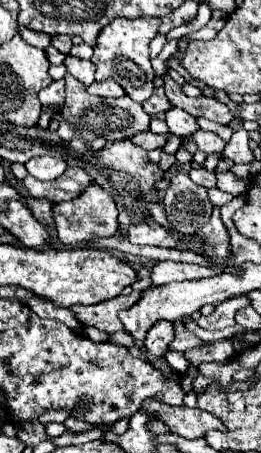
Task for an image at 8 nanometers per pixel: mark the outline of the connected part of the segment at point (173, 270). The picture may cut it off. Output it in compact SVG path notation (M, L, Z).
M160 261L150 269L150 277L154 285L164 285L170 281L186 281L186 279L202 279L212 277L216 271L194 265L194 263L176 263L176 261Z

